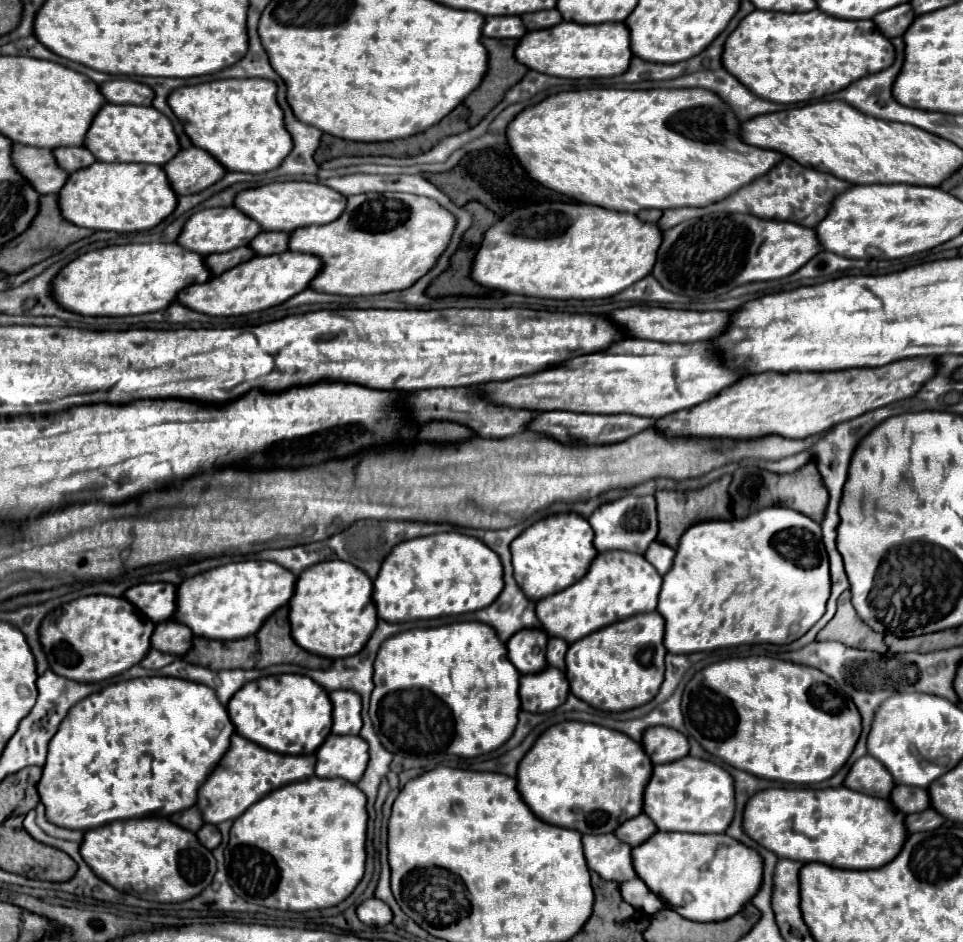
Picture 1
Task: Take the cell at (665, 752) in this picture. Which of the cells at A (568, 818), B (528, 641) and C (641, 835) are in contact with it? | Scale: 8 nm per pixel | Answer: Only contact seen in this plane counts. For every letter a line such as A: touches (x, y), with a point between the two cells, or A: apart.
A: touches (646, 753)
B: apart
C: apart

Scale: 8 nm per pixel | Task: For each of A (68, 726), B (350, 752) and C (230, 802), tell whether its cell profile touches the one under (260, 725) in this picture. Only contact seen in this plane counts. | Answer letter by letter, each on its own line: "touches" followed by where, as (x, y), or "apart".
A: touches (230, 719)
B: touches (322, 743)
C: touches (272, 750)

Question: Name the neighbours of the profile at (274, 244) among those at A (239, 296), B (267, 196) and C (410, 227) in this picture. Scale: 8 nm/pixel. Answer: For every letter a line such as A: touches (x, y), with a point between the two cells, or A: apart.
A: touches (272, 254)
B: touches (276, 230)
C: touches (288, 241)

